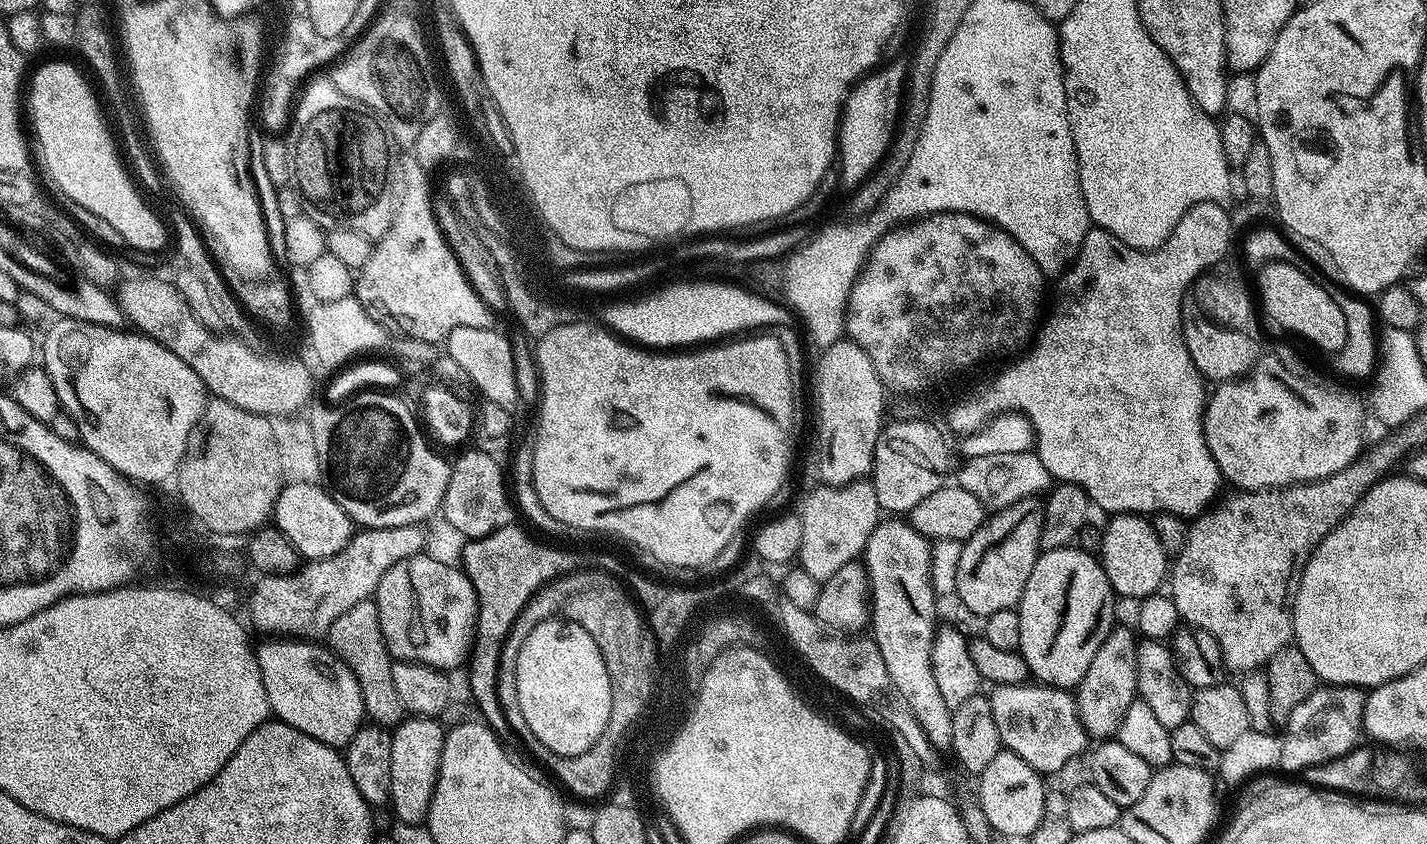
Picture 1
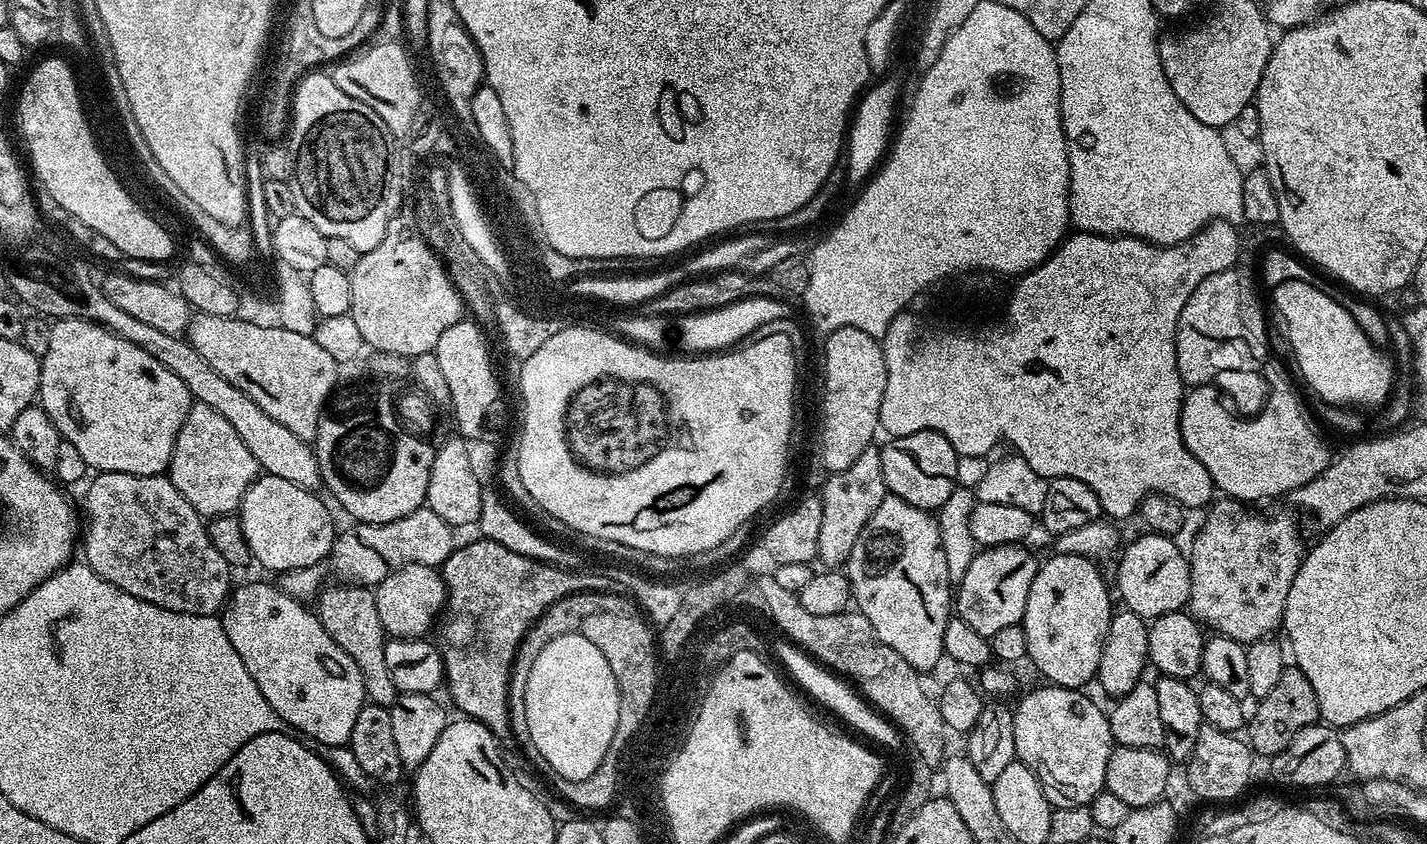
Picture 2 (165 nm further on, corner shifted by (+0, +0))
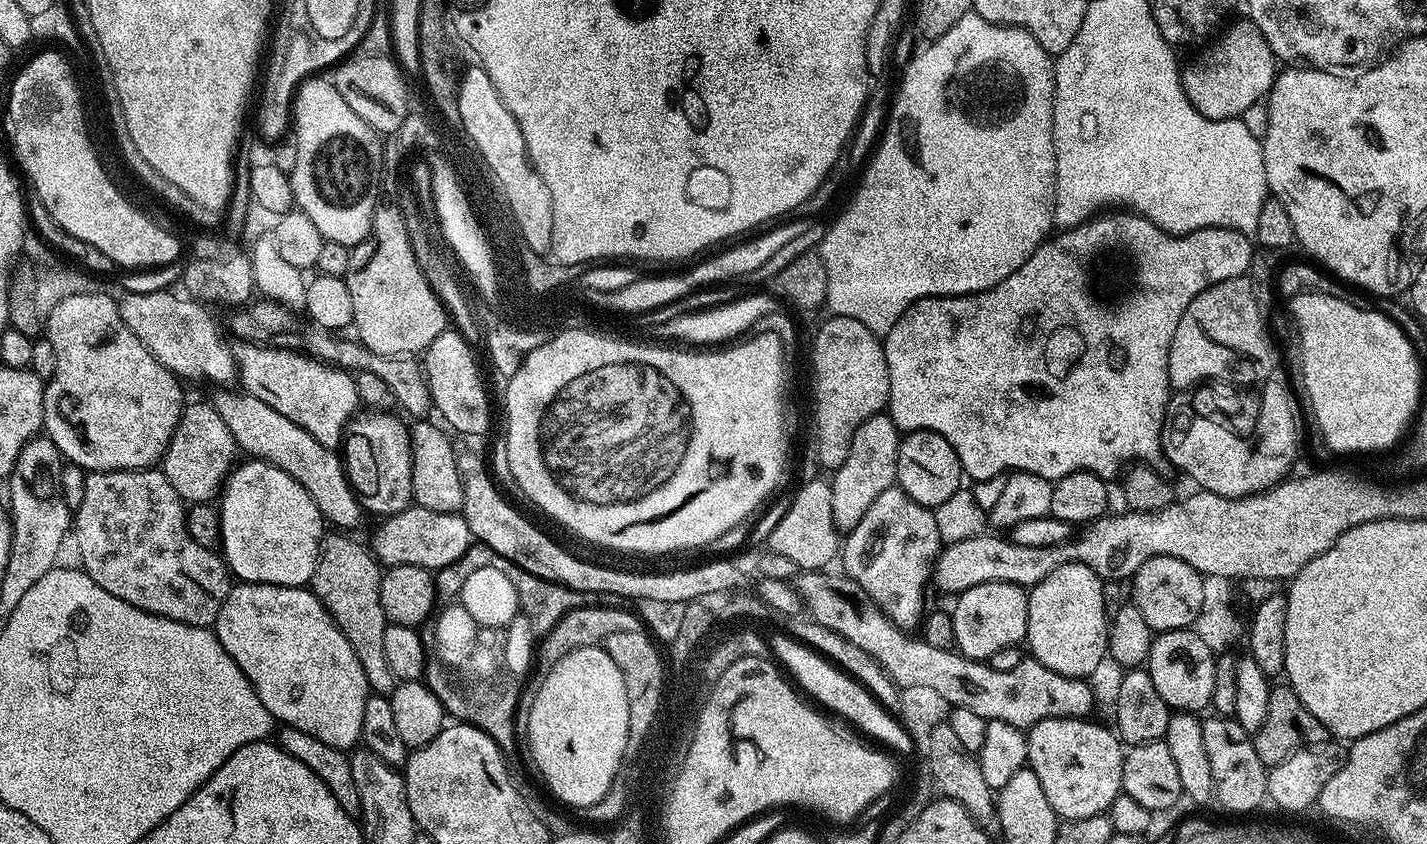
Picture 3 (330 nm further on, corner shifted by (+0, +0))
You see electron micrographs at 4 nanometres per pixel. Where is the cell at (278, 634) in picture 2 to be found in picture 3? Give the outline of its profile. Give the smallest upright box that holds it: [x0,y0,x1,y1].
[214,583,370,750]

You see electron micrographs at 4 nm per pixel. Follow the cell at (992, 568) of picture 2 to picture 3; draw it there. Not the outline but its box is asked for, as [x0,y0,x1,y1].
[950,580,1028,661]

